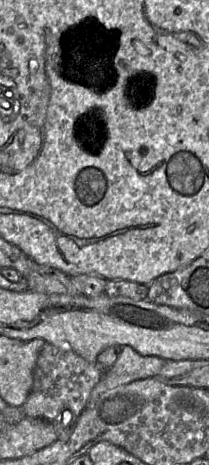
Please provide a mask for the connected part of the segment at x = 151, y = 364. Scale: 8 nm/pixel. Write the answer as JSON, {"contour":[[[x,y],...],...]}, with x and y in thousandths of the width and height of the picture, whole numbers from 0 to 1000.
{"contour":[[[589,744],[584,755],[488,813],[435,841],[435,858],[469,858],[483,847],[560,832],[751,809],[794,774],[746,766],[679,766],[622,744]]]}

